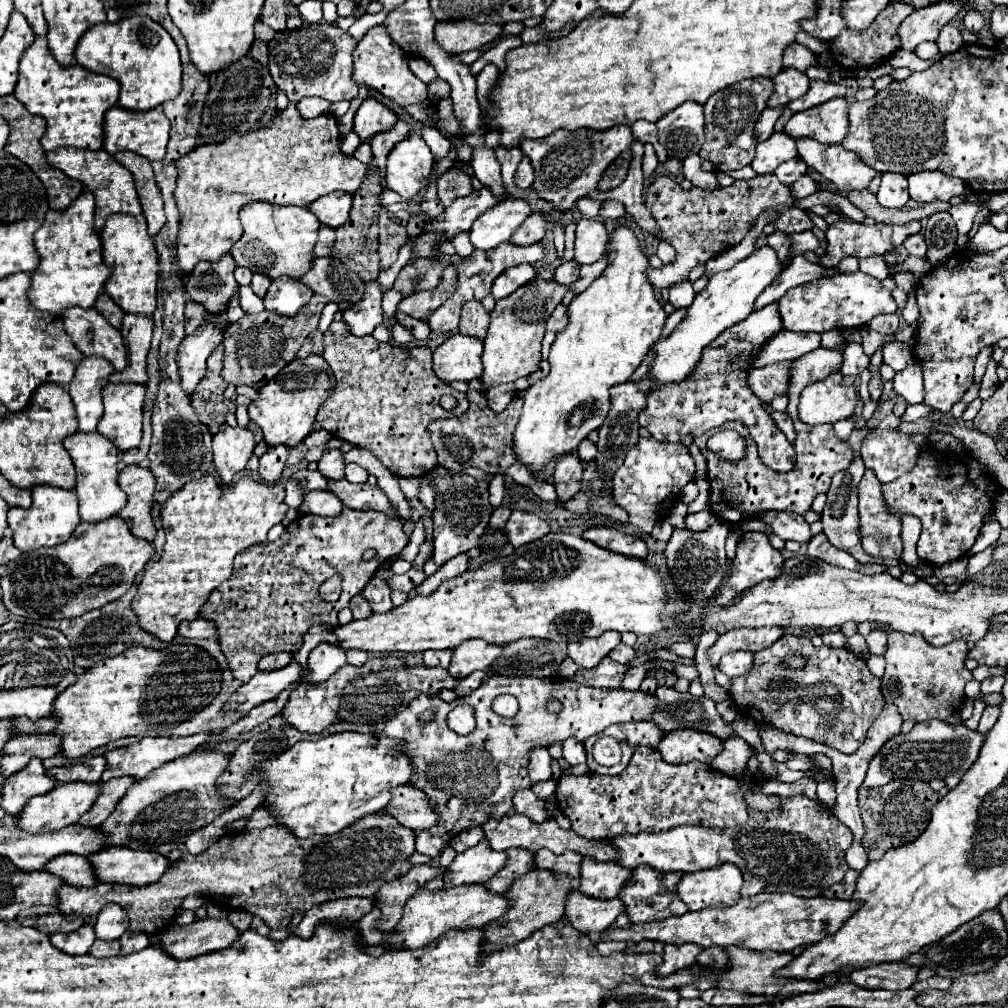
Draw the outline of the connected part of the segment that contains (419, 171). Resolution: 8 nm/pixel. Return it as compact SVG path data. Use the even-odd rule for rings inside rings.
M407 136L387 160L387 188L411 202L423 188L433 168L433 154L421 136Z

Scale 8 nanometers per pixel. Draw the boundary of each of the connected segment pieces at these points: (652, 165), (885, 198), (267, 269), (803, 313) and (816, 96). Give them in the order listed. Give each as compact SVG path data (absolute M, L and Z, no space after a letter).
M651 144L645 146L645 158L643 158L643 172L645 172L645 182L651 180L653 172L657 170L657 154L655 154L655 148Z
M885 172L881 178L879 192L877 192L877 200L885 208L903 208L909 202L907 178L901 174Z
M249 204L241 210L243 236L231 248L231 256L237 266L245 266L253 272L265 274L275 280L289 276L299 280L313 264L313 246L317 244L319 220L307 208L297 206L275 206L275 204Z
M865 272L837 274L831 278L819 278L791 288L779 300L779 316L785 330L793 332L827 332L841 328L863 328L879 314L897 312L897 304L889 290L881 282Z
M811 80L811 86L807 90L805 96L793 100L793 104L789 104L789 108L793 112L799 112L799 110L807 110L807 108L813 108L813 106L819 106L831 98L841 98L845 96L845 86L843 84L835 84L835 82L823 82L823 80Z

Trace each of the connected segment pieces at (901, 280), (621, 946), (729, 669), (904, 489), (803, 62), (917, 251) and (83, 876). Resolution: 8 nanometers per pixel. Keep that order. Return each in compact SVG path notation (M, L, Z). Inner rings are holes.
M893 272L893 280L895 280L897 286L905 288L907 292L915 290L915 286L917 286L917 280L909 272Z
M599 940L597 942L597 950L601 954L611 954L611 952L623 952L627 950L627 942L609 942L609 940Z
M729 652L729 654L725 654L721 658L721 662L717 664L717 668L721 672L725 672L727 676L737 678L737 676L743 676L743 674L749 672L751 660L753 660L751 652Z
M923 446L917 466L901 478L883 484L881 492L885 506L893 516L901 518L913 514L921 520L923 530L917 542L919 558L931 566L943 566L963 558L971 550L987 514L995 506L999 484L971 452L963 450L961 454L947 454Z
M791 42L785 50L783 50L783 66L789 66L789 68L797 68L801 72L805 72L809 66L819 66L817 60L815 60L815 54L797 44L797 42Z
M913 234L913 236L909 236L905 242L903 242L903 246L907 248L907 252L911 254L911 256L925 256L925 252L927 252L927 246L925 246L925 240L923 240L923 236L921 234Z
M55 856L45 864L45 872L51 872L59 876L69 886L85 886L97 884L97 878L93 876L93 868L85 856Z

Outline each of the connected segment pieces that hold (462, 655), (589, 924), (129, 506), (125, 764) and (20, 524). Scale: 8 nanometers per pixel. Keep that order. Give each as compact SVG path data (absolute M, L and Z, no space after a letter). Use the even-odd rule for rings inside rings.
M467 640L453 650L451 666L447 668L453 678L465 678L475 670L485 670L501 656L501 646L485 644L483 640Z
M575 890L565 900L565 918L569 918L569 924L579 932L591 934L593 942L597 942L599 934L607 930L619 914L623 914L619 898L593 900Z
M127 466L123 472L119 472L117 484L127 494L127 504L117 512L117 516L129 524L133 536L153 542L157 534L151 518L151 502L155 492L153 474L149 472L149 468Z
M193 734L193 736L185 736L185 738L141 738L139 742L135 742L131 746L111 750L105 754L107 768L101 774L101 782L107 782L117 776L133 776L135 780L143 780L151 770L163 766L165 762L171 762L171 760L177 760L177 758L183 758L183 756L195 752L207 738L209 738L209 734Z
M33 486L33 504L29 508L11 508L7 512L9 528L13 530L13 544L21 552L37 550L41 546L57 546L69 540L77 524L81 522L79 512L77 512L77 494L75 490L63 490L57 486Z

